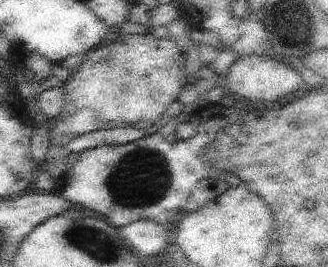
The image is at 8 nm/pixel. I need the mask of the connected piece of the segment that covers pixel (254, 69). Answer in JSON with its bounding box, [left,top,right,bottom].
[221,53,305,103]

